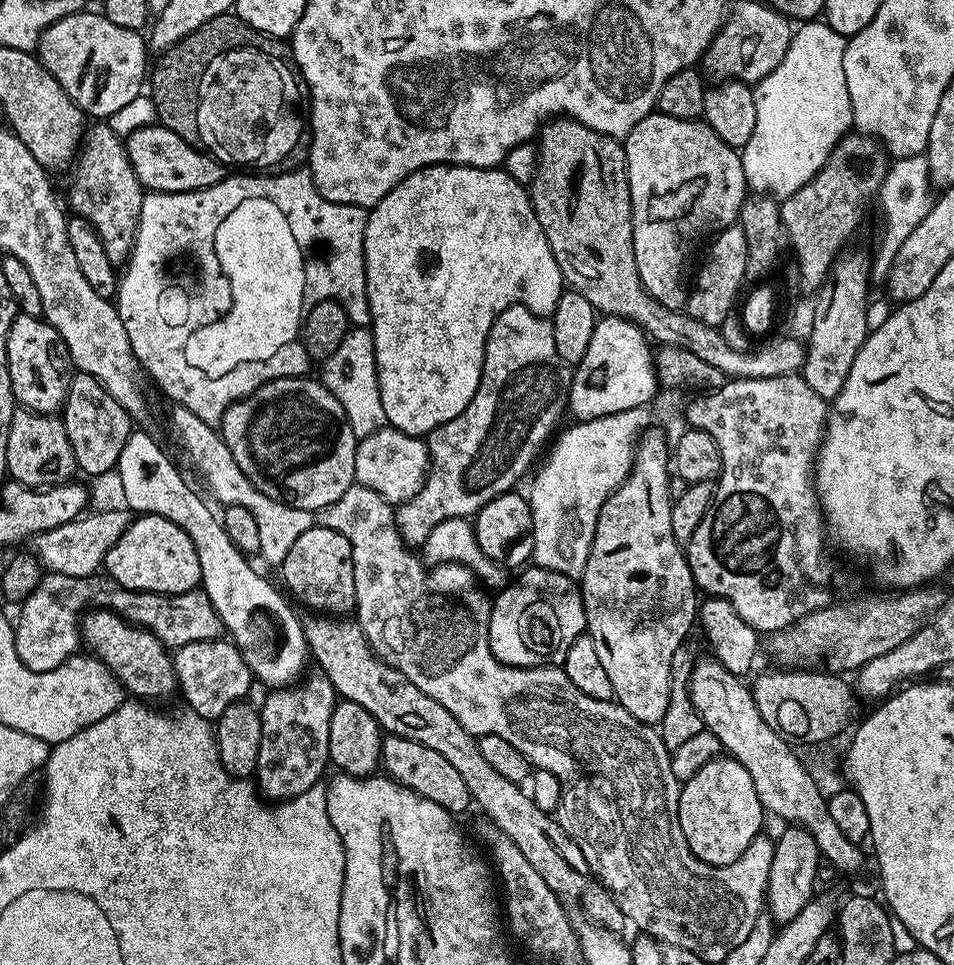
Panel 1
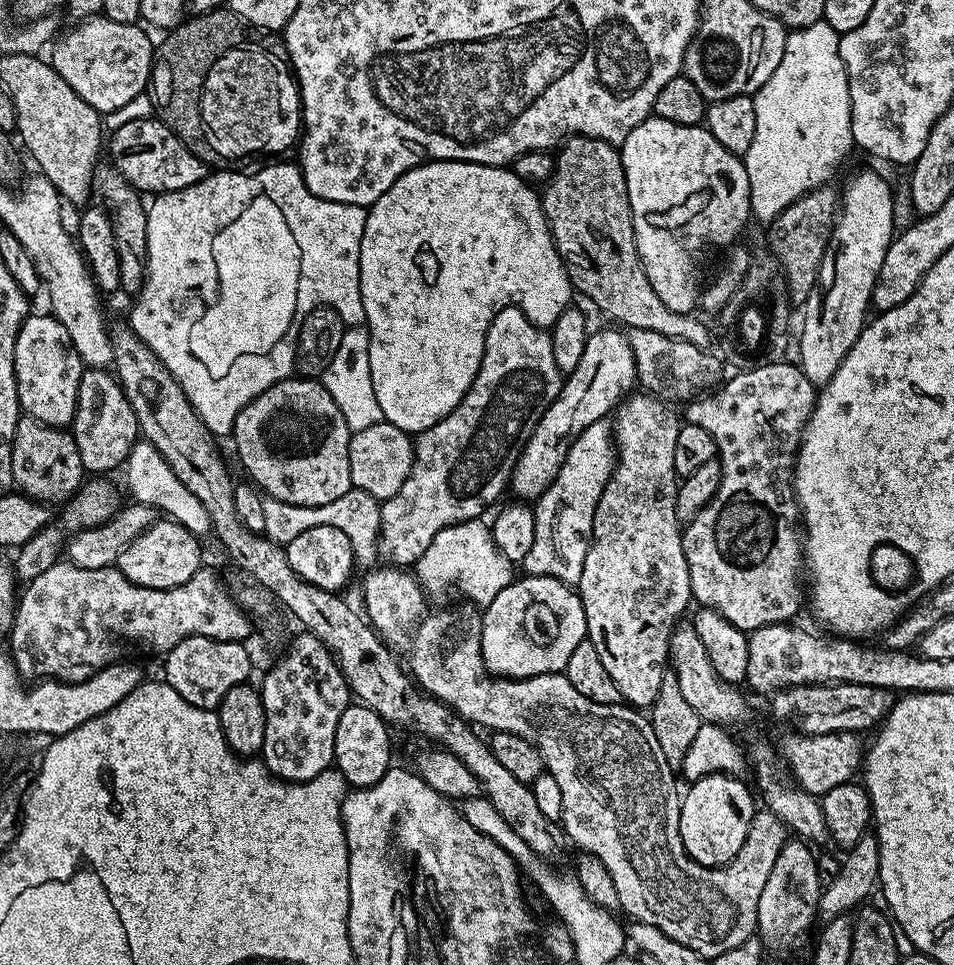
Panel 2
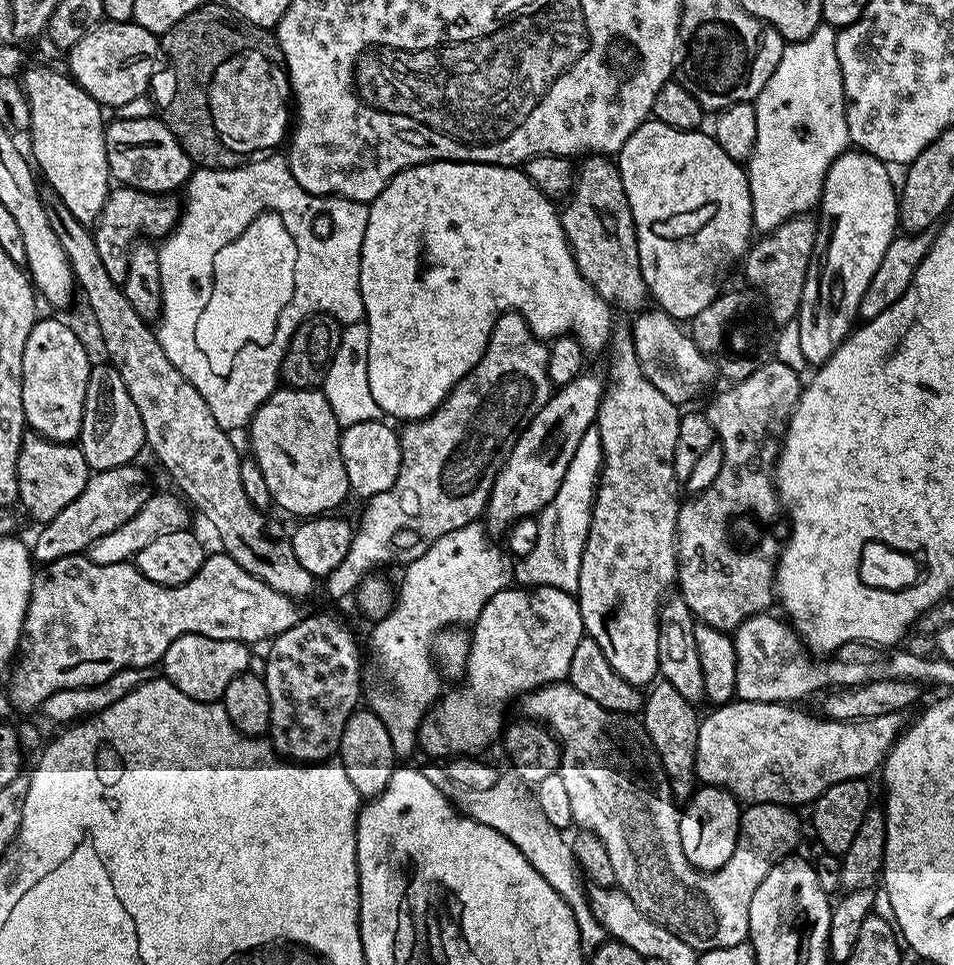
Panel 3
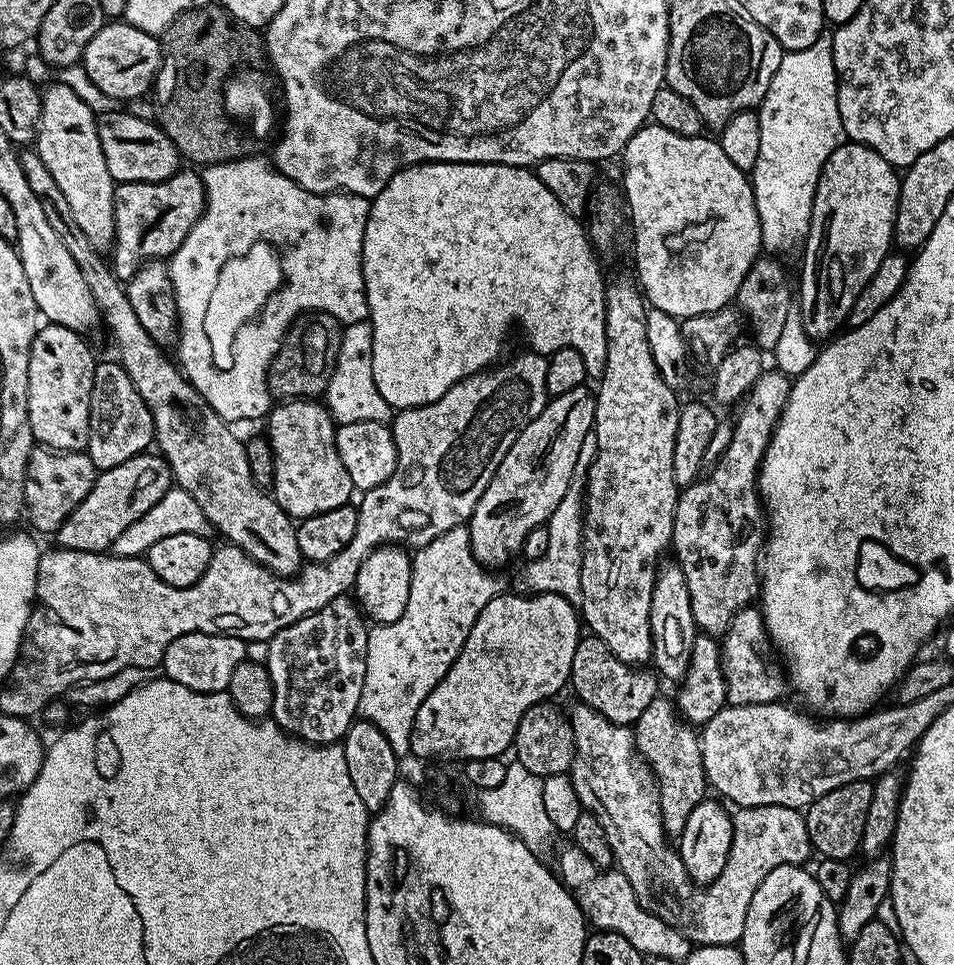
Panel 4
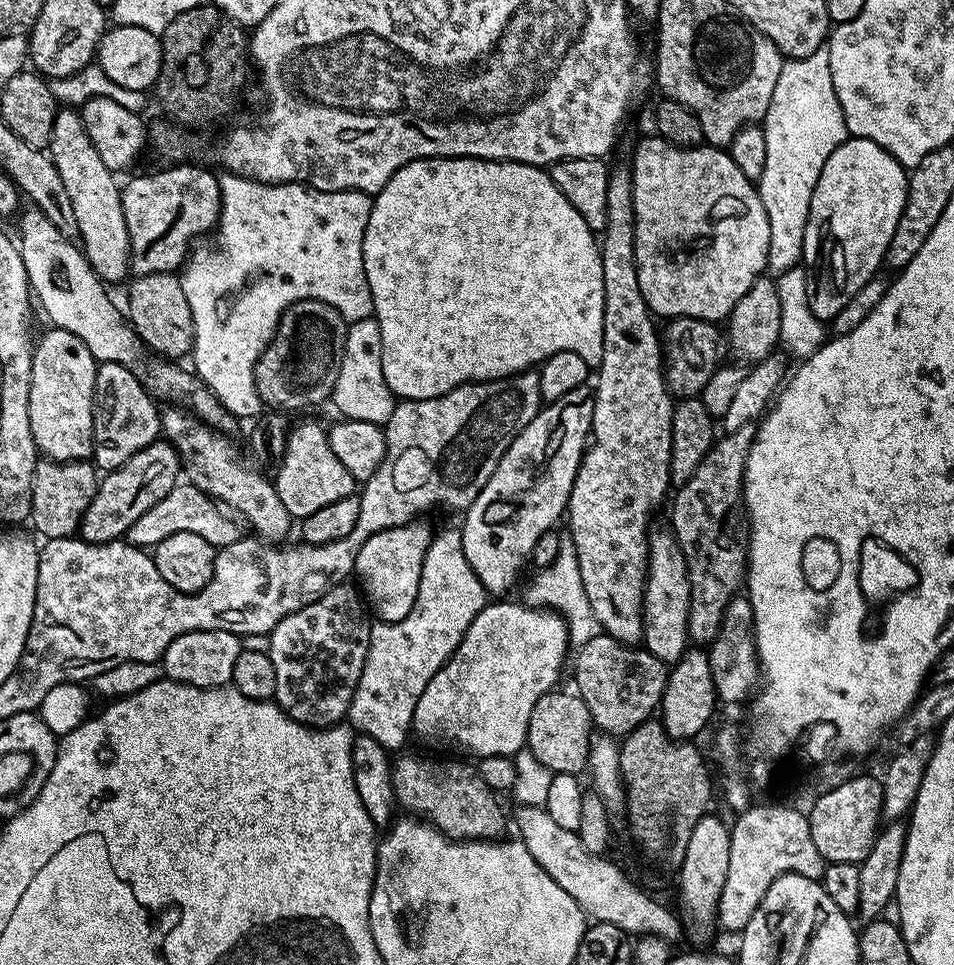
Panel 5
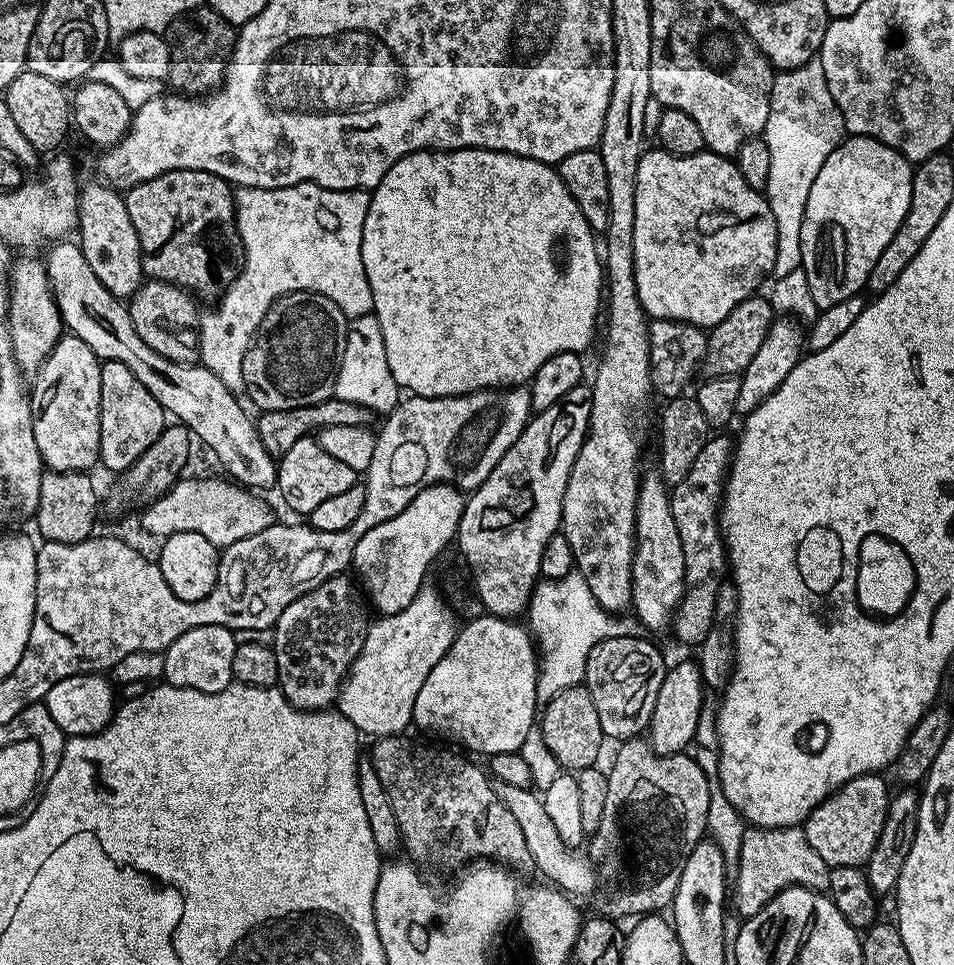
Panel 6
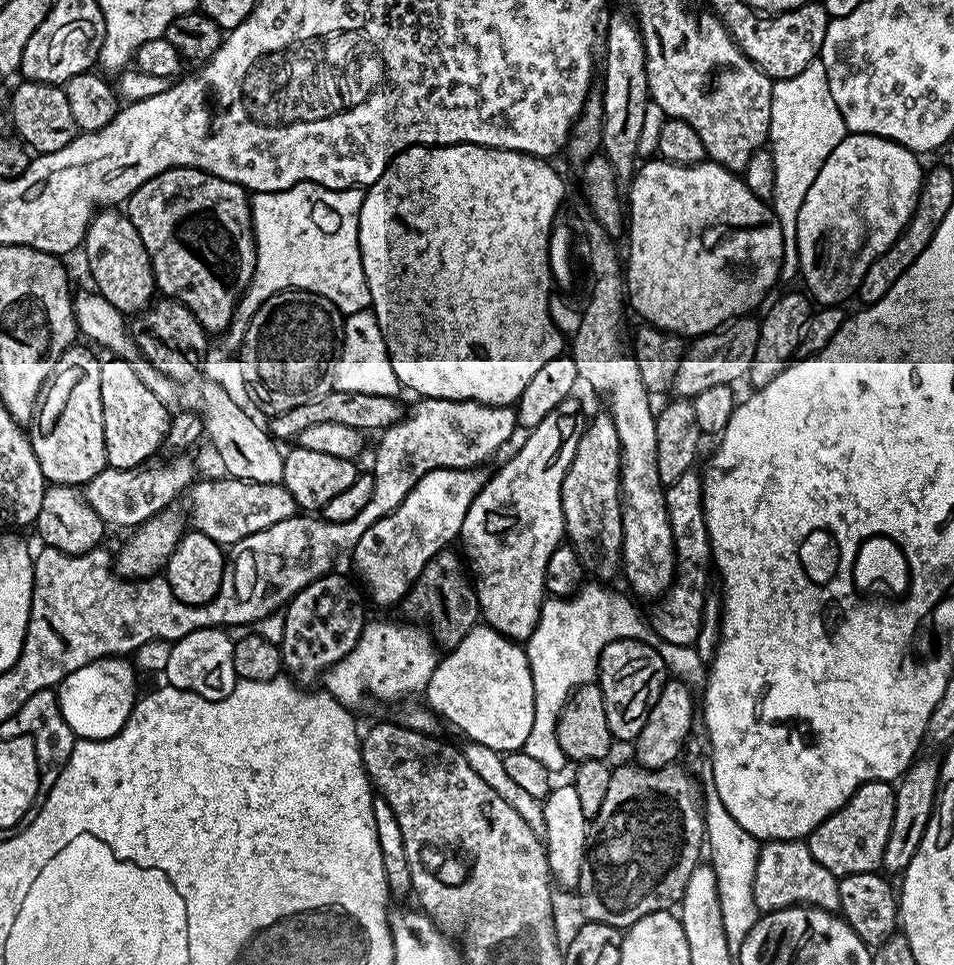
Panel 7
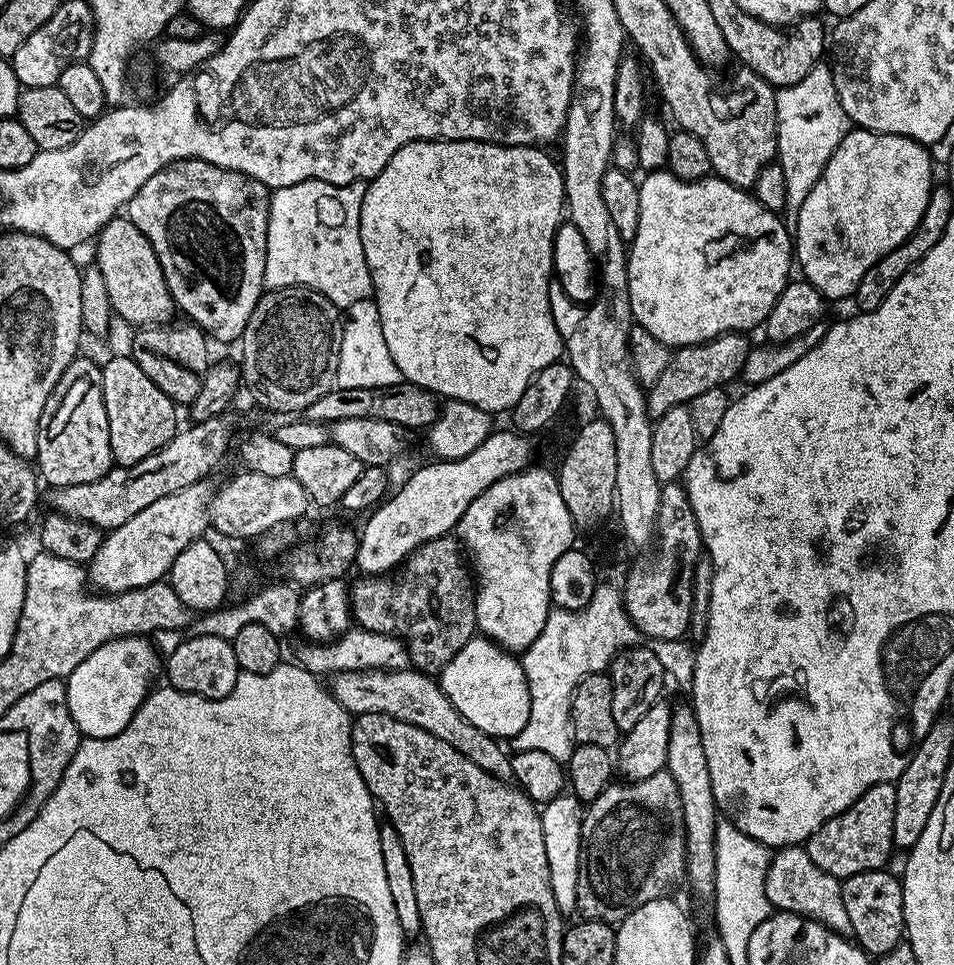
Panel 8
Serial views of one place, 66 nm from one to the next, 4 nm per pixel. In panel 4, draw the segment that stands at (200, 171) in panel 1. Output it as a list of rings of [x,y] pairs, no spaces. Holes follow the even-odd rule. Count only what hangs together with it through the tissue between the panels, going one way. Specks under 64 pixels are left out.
[[[126,110],[105,111],[99,115],[99,142],[102,145],[106,168],[115,183],[126,181],[165,181],[180,170],[182,157],[175,144],[152,120],[130,115]]]

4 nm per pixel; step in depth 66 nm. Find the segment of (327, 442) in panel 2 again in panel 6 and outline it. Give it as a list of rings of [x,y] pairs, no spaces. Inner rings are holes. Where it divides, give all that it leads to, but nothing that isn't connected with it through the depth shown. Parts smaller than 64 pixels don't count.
[[[311,435],[294,442],[294,446],[290,446],[290,450],[286,450],[286,454],[278,460],[276,484],[278,489],[280,488],[281,498],[288,503],[288,508],[292,512],[301,512],[301,514],[313,512],[320,503],[335,498],[337,494],[343,494],[356,483],[358,483],[358,473],[350,470],[346,462],[338,462],[338,458],[330,458],[330,454],[322,450],[319,439]]]

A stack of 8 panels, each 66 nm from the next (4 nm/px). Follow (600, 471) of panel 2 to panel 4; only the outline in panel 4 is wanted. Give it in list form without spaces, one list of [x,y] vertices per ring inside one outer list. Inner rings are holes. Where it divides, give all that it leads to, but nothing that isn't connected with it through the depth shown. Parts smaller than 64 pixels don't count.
[[[588,435],[582,442],[582,450],[578,454],[578,462],[574,466],[573,480],[562,494],[562,502],[558,502],[558,510],[550,514],[547,522],[550,542],[546,546],[546,554],[537,560],[529,560],[523,566],[524,584],[529,593],[545,592],[565,596],[573,602],[580,599],[580,563],[584,553],[584,486],[588,478],[588,468],[596,457],[595,435]]]

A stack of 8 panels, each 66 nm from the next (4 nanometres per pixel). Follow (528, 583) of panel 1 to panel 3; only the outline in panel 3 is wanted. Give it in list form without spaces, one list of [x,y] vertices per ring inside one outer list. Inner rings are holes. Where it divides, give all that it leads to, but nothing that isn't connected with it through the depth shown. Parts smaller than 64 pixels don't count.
[[[511,586],[494,595],[494,598],[486,602],[485,608],[470,628],[468,661],[463,674],[465,684],[453,692],[445,691],[438,702],[428,708],[420,723],[419,751],[424,751],[428,756],[443,758],[483,753],[480,752],[483,748],[501,739],[506,719],[500,711],[507,700],[515,696],[523,698],[546,684],[567,681],[574,650],[585,634],[580,601],[571,592],[539,586]]]

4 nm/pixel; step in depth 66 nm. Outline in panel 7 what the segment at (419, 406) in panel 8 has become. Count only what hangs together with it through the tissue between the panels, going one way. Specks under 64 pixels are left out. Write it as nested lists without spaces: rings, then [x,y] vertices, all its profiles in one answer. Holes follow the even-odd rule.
[[[333,390],[322,394],[322,398],[314,398],[314,402],[306,402],[306,406],[294,406],[294,410],[275,413],[268,421],[267,431],[272,433],[273,440],[285,442],[284,440],[295,441],[302,430],[307,430],[309,426],[319,426],[322,422],[338,422],[341,426],[354,426],[361,430],[369,430],[368,428],[383,430],[394,427],[398,421],[404,419],[406,408],[403,408],[400,402],[395,396]]]

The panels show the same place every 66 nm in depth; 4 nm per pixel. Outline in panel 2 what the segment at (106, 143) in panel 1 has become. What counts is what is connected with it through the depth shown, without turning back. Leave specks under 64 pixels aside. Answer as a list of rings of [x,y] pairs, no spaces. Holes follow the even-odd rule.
[[[101,163],[92,175],[92,187],[95,195],[97,197],[100,195],[99,203],[112,218],[120,287],[125,293],[128,291],[129,294],[135,294],[144,285],[144,272],[148,268],[148,251],[146,250],[148,209],[145,201],[140,201],[143,200],[141,193],[132,188],[130,182],[111,163],[104,163]]]

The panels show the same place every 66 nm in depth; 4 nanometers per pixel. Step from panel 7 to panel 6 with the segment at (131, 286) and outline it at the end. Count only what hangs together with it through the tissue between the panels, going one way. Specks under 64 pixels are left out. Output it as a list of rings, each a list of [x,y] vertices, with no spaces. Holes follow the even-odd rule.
[[[102,182],[88,184],[79,189],[80,219],[78,221],[78,243],[90,270],[110,290],[110,294],[119,298],[130,298],[140,288],[145,279],[144,268],[140,265],[140,243],[130,222],[124,196],[117,189]]]

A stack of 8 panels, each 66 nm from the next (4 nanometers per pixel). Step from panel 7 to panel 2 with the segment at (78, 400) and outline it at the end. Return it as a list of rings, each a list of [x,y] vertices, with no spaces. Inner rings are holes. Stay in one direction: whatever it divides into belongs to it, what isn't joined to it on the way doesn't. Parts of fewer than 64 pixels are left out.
[[[29,314],[14,342],[14,374],[21,413],[38,418],[38,422],[46,422],[46,426],[67,429],[76,413],[78,386],[85,367],[60,320],[51,314]]]

